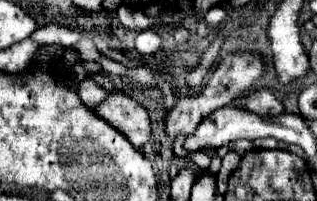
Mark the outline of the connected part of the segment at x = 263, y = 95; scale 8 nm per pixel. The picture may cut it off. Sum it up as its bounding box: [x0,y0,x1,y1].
[244,89,286,117]

